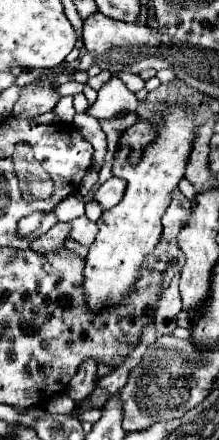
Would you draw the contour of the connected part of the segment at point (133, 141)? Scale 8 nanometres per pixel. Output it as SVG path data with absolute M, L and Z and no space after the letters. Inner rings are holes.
M136 121L132 127L128 127L122 137L120 137L120 145L128 145L132 151L128 155L128 161L132 165L136 165L142 159L142 151L144 147L154 139L154 127L150 127L150 121Z

